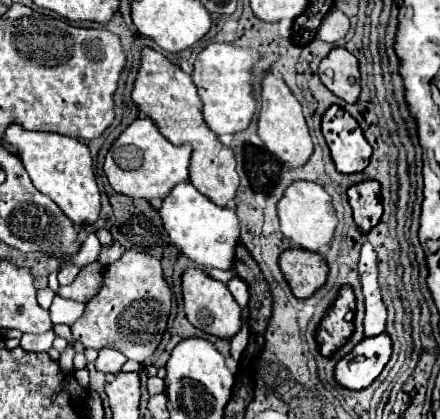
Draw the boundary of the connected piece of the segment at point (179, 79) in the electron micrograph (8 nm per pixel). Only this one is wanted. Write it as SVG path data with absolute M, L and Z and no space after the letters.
M145 46L141 50L141 66L133 84L131 98L139 106L139 110L157 124L159 132L171 144L189 144L193 148L189 180L203 196L207 196L219 206L227 206L227 202L235 196L235 190L239 186L239 176L235 172L235 156L233 150L225 148L217 140L217 136L205 126L201 116L201 100L197 96L197 88L191 76L185 74L173 62L169 62L161 52L155 52L153 48Z

